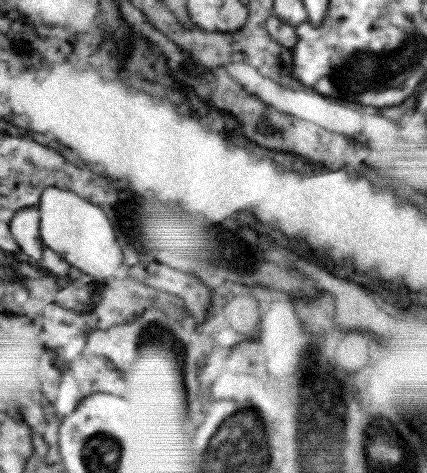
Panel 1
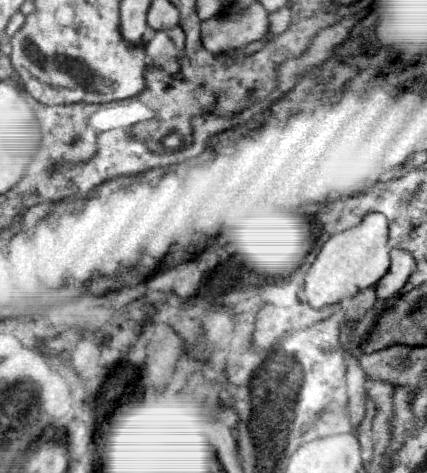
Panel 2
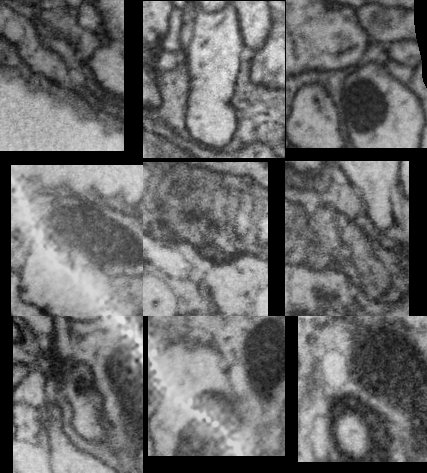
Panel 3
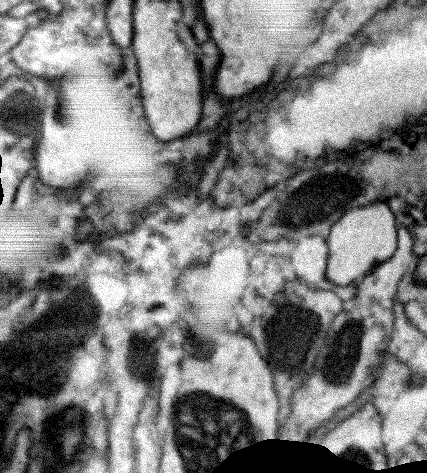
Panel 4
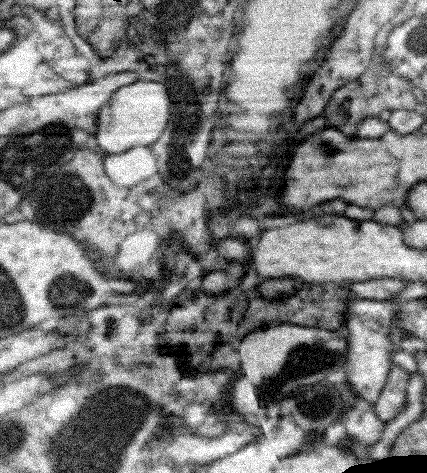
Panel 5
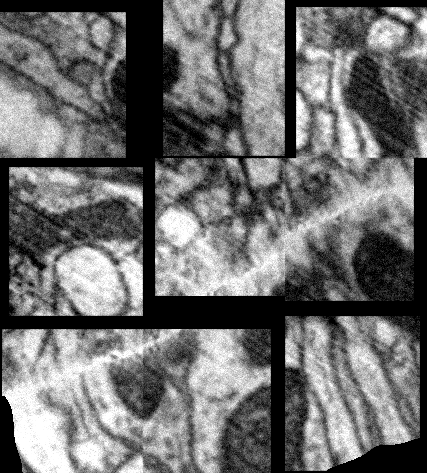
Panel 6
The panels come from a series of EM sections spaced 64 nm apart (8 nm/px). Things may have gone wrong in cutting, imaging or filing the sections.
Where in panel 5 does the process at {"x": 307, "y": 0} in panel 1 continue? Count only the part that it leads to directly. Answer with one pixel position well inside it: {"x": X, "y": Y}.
{"x": 387, "y": 289}

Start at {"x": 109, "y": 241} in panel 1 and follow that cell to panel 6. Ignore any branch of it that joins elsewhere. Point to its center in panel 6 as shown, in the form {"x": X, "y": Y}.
{"x": 88, "y": 276}

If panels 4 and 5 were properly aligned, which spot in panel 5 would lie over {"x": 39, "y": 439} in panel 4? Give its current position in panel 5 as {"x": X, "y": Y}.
{"x": 1, "y": 467}

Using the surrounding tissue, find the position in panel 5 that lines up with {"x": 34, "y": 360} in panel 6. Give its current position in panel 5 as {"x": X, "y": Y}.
{"x": 57, "y": 67}

